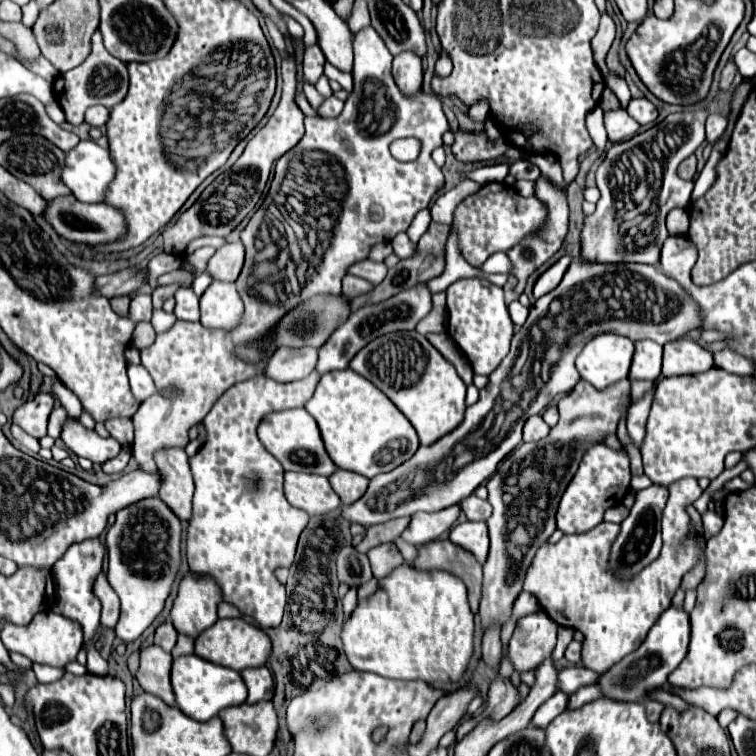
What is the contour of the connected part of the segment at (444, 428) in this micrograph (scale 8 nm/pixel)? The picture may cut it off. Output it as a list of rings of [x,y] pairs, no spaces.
[[[395,331],[367,343],[349,365],[379,387],[413,423],[421,445],[433,445],[457,429],[465,415],[465,383],[455,367],[417,331]]]

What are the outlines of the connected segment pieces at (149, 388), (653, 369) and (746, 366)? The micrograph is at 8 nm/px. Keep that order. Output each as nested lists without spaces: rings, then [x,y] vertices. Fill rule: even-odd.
[[[129,365],[129,383],[137,401],[143,401],[155,393],[153,379],[143,365]]]
[[[637,341],[631,363],[631,381],[657,381],[661,377],[663,347],[653,341]]]
[[[727,349],[715,353],[715,365],[729,371],[729,373],[739,373],[739,375],[751,375],[755,371],[753,361],[749,361],[743,355],[735,355]]]

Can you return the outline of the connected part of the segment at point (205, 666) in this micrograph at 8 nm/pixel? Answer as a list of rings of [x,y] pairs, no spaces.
[[[185,655],[173,661],[171,685],[173,685],[179,709],[197,721],[207,721],[219,715],[221,709],[241,705],[247,699],[247,685],[243,683],[237,671],[227,669],[223,665],[215,665],[197,655]]]

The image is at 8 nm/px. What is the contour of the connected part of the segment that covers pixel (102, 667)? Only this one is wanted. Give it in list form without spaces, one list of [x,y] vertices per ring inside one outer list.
[[[89,643],[89,649],[87,649],[87,671],[93,675],[107,675],[109,673],[107,661],[97,653],[93,643]]]

